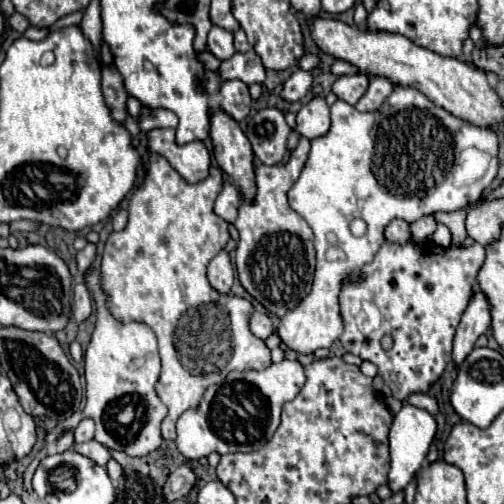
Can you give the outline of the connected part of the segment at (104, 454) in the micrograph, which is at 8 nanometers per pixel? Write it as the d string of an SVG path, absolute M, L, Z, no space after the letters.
M90 440L90 442L84 442L84 444L76 444L74 450L80 452L82 456L94 460L100 466L106 466L106 462L112 458L110 452L108 452L108 448L100 446L100 442L96 442L96 440Z

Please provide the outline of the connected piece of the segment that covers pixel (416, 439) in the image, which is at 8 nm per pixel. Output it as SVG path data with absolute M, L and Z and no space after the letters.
M404 404L402 410L394 416L394 422L392 422L392 428L390 428L392 466L390 466L390 472L388 472L388 488L392 490L392 494L404 490L406 484L414 478L416 470L422 468L434 434L436 434L436 420L432 418L432 414L428 414L422 408L416 408L412 404Z

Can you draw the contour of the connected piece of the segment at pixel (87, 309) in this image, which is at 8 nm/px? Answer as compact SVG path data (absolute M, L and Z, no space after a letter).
M76 282L74 284L74 302L72 302L72 308L74 308L74 320L80 324L84 322L90 312L92 312L92 304L90 304L90 294L88 294L88 288L84 282Z

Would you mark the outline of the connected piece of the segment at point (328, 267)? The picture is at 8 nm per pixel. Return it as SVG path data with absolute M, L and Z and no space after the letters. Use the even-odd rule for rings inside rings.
M394 86L392 94L382 104L382 110L376 112L358 112L354 106L336 100L330 108L330 130L328 134L314 138L312 148L308 154L308 160L300 172L300 178L294 182L294 186L288 190L288 204L292 210L296 210L312 228L314 232L314 246L316 246L316 272L310 294L292 310L280 318L278 324L278 336L284 340L284 344L296 352L312 354L316 348L330 348L334 340L344 330L344 322L338 308L338 294L340 288L348 282L350 272L360 274L360 268L368 262L372 262L374 254L384 242L384 230L388 222L392 222L398 216L404 218L422 218L424 214L434 212L452 212L458 210L476 198L480 198L482 190L492 184L492 180L498 174L498 136L492 128L474 126L462 118L452 116L444 108L430 102L422 92L410 86ZM466 148L478 148L486 154L490 154L490 166L484 172L480 180L474 184L454 186L452 184L452 166L456 164L458 156ZM354 218L362 218L368 226L368 232L362 238L356 238L350 232L350 222Z

